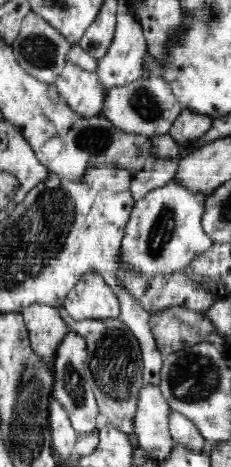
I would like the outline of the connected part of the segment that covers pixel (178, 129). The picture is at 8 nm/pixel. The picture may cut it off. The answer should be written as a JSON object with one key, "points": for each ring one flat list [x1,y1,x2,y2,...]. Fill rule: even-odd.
{"points":[[184,109,173,122,168,132,179,146,190,144,198,137,204,136,212,126,213,117,195,113,193,110]]}

